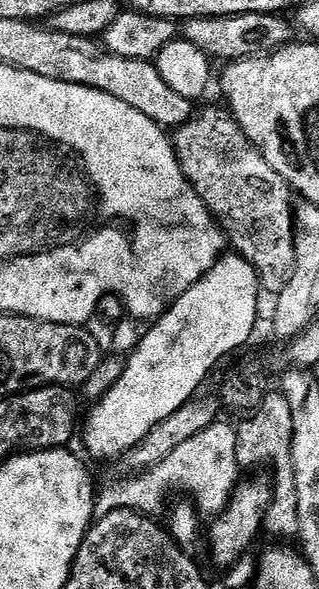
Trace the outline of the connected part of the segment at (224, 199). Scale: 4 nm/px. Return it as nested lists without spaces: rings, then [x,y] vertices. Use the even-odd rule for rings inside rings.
[[[227,109],[193,113],[188,121],[175,127],[174,145],[185,180],[208,207],[231,249],[254,268],[265,295],[279,294],[296,263],[292,239],[294,194],[288,183],[266,164]]]

